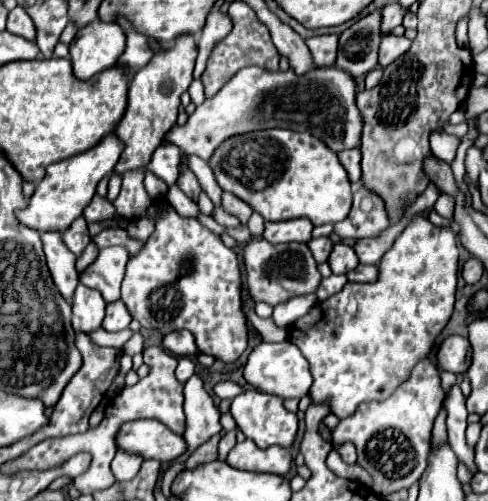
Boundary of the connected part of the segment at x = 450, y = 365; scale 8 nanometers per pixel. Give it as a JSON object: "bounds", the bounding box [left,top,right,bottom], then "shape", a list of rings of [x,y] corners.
{"bounds":[438,336,472,374],"shape":[[[448,336],[438,350],[438,362],[442,370],[464,374],[472,364],[472,346],[462,336]]]}

